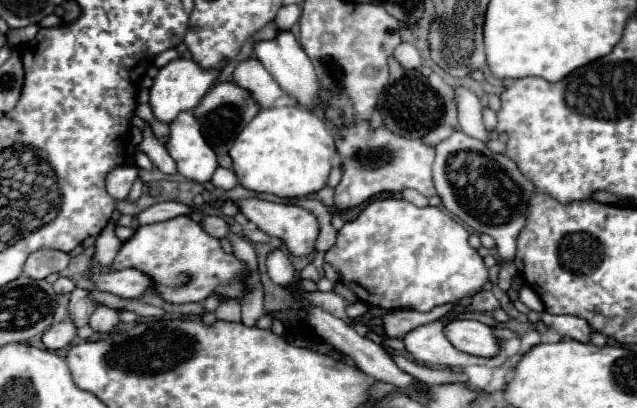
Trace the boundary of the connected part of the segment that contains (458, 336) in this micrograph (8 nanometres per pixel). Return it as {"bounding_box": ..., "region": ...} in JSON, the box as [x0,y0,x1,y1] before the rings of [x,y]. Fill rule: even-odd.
{"bounding_box":[443,320,499,356],"region":[[[449,320],[443,332],[455,348],[467,354],[495,356],[499,352],[499,344],[497,338],[493,336],[493,328],[477,320]]]}

